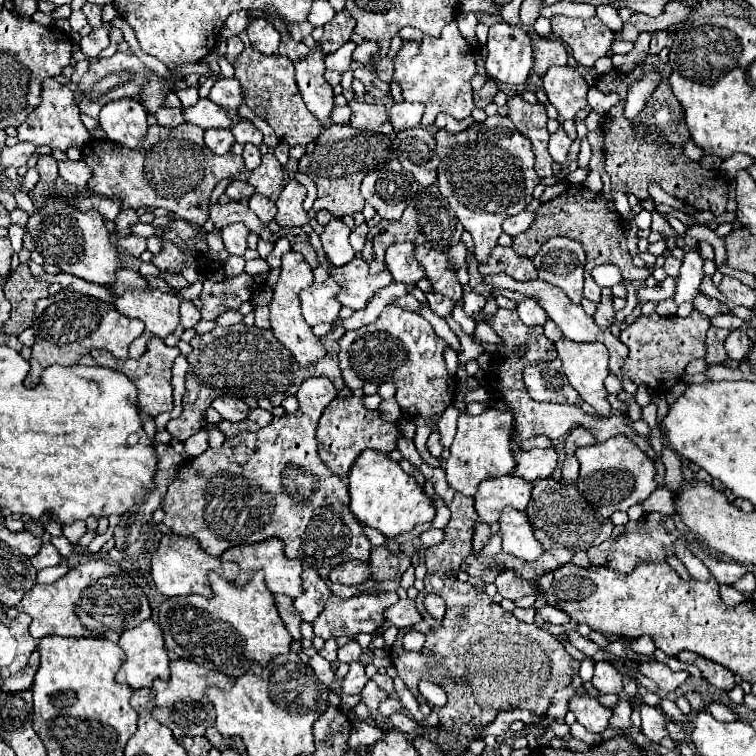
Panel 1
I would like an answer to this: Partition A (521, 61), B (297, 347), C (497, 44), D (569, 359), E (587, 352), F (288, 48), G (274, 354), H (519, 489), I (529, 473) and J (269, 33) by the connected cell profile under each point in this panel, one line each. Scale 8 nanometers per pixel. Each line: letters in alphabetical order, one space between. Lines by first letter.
A C
B
D E
F
G
H
I
J

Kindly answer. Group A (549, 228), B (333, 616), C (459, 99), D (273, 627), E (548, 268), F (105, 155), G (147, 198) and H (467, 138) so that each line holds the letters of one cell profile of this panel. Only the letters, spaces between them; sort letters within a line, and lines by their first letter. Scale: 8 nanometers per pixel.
A
B
C
D
E
F G
H

